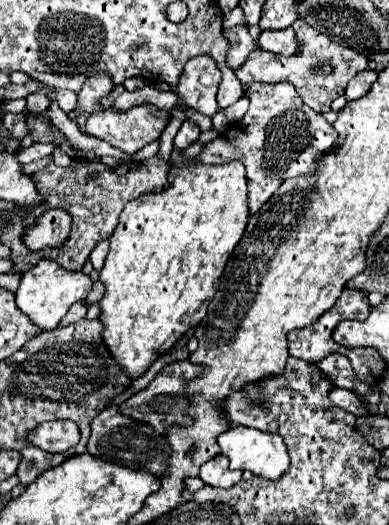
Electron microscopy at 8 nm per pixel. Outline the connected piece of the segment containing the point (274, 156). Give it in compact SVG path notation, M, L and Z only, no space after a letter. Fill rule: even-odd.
M256 82L248 88L248 100L250 108L236 128L230 128L220 138L208 142L194 162L224 164L240 160L248 178L248 210L250 214L256 214L286 178L312 176L316 172L316 162L334 150L338 134L322 114L314 112L300 100L296 88L288 82Z

